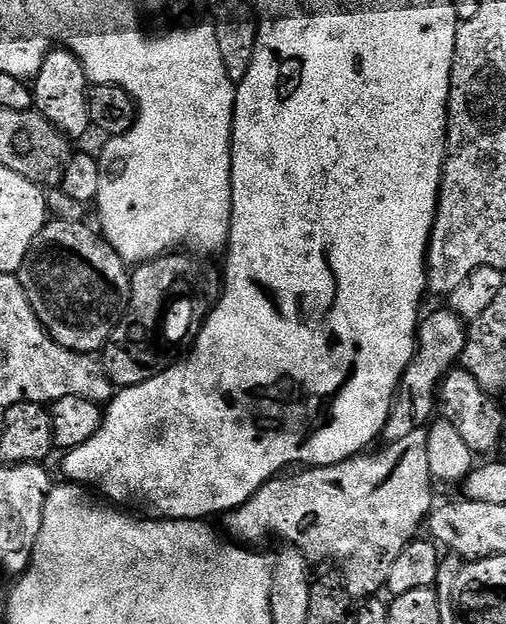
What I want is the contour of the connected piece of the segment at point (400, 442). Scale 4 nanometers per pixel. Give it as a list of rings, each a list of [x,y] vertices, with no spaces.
[[[425,428],[411,431],[408,435],[404,435],[404,439],[396,439],[389,442],[379,453],[370,451],[363,452],[356,457],[349,457],[346,461],[341,461],[339,465],[320,465],[317,467],[306,467],[301,471],[291,472],[289,475],[279,475],[272,478],[258,488],[256,495],[252,495],[244,502],[240,508],[232,509],[229,513],[225,514],[224,521],[226,521],[226,529],[224,533],[231,542],[241,543],[246,547],[258,547],[261,541],[266,541],[269,537],[279,537],[282,543],[287,546],[299,549],[306,557],[306,560],[311,563],[317,563],[317,561],[326,561],[331,557],[334,561],[339,561],[342,564],[342,569],[346,572],[344,576],[344,588],[351,598],[354,599],[370,599],[375,595],[383,592],[386,576],[388,571],[392,567],[392,563],[396,563],[396,555],[400,555],[400,551],[404,551],[404,547],[408,543],[412,543],[419,536],[418,533],[423,532],[424,526],[427,524],[428,518],[436,504],[436,498],[434,498],[435,486],[432,484],[432,478],[430,476],[430,468],[428,467],[428,435]]]

